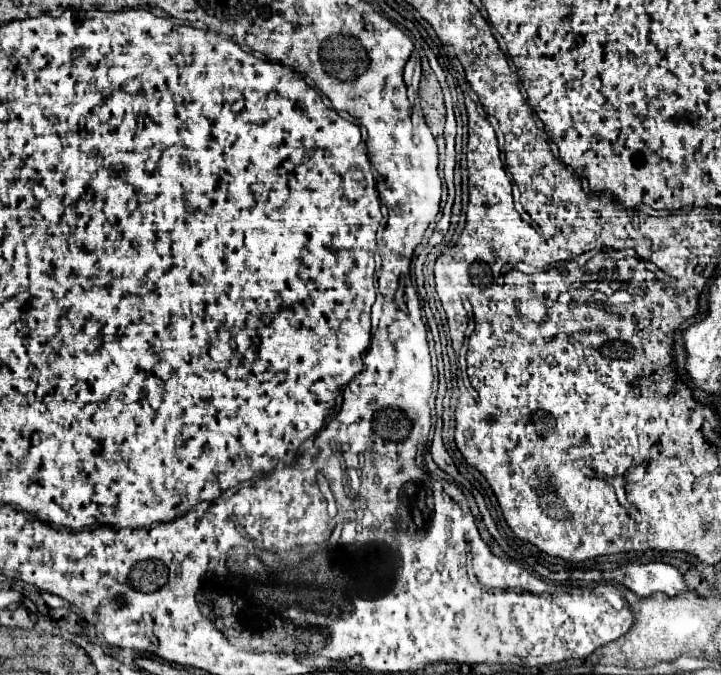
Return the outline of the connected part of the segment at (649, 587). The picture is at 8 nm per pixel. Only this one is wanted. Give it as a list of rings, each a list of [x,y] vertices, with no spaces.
[[[662,561],[652,563],[629,563],[612,571],[602,572],[604,581],[618,581],[640,597],[648,597],[652,593],[678,595],[688,591],[682,573],[674,565],[666,565]]]

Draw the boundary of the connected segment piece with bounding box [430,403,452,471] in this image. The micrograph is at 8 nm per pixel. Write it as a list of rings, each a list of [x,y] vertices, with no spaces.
[[[436,403],[436,431],[434,431],[434,439],[432,439],[432,445],[430,445],[430,455],[434,459],[434,463],[446,471],[446,467],[452,465],[452,457],[448,455],[444,443],[442,443],[442,405]]]

